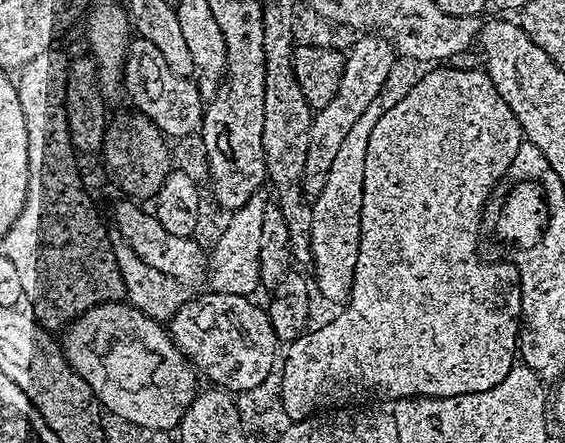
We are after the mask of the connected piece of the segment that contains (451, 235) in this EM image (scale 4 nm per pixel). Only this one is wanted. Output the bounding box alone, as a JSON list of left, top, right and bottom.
[279,66,523,421]

